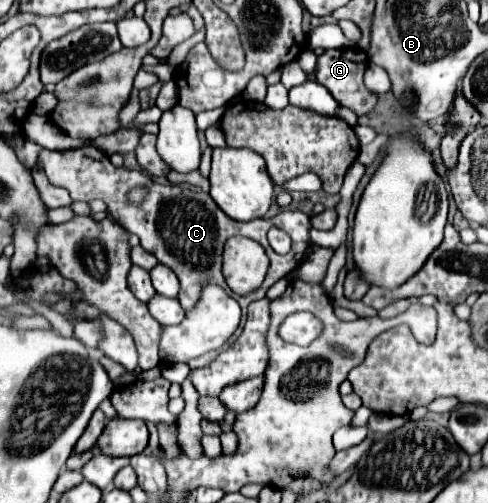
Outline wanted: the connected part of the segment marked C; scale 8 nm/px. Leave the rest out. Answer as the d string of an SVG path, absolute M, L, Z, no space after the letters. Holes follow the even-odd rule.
M84 145L82 149L70 149L70 151L48 151L42 149L38 157L44 165L44 171L52 185L64 187L70 191L72 201L94 201L101 199L108 205L108 213L130 233L138 235L140 245L156 255L156 259L164 265L168 265L180 279L180 293L178 301L184 309L194 307L198 299L198 291L206 283L218 283L224 287L230 295L234 295L224 277L222 277L222 249L224 241L232 235L252 237L260 245L264 245L266 255L272 263L272 281L264 285L272 287L278 279L294 271L302 259L306 249L310 247L310 217L302 211L282 211L272 219L252 219L246 223L230 219L226 213L220 211L220 207L212 201L212 197L204 191L190 191L182 189L178 185L160 185L150 179L150 175L144 175L142 171L130 171L126 167L114 167L104 151L98 151L94 145ZM134 187L144 187L146 199L136 205L128 201L128 191ZM156 221L156 225L154 225ZM284 223L284 231L292 239L292 249L286 255L278 255L270 249L266 243L266 231L276 225Z

